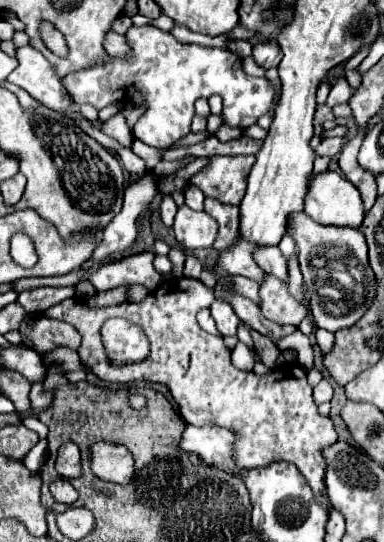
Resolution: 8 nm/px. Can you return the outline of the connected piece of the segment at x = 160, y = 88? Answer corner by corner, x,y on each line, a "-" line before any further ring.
132,26
125,34
126,40
132,49
132,57
120,59
110,57
110,60
101,65
94,65
91,68
64,76
64,88
70,90
70,96
74,100
74,106
82,104
92,104
98,110
116,102
116,90
122,92
124,86
136,86
138,90
144,92
144,102
148,104
148,110
140,116
140,120
132,128
132,136
142,140
148,146
168,150
174,146
180,138
190,134
190,122
194,117
194,102
198,98
208,98
212,94
222,96
223,124
232,126
232,128
248,128
258,122
260,116
268,114
274,108
276,102
276,88
270,84
268,78
252,78
242,70
240,58
230,52
230,50
220,50
220,48
204,48
198,44
180,44
170,32
164,32
154,26

